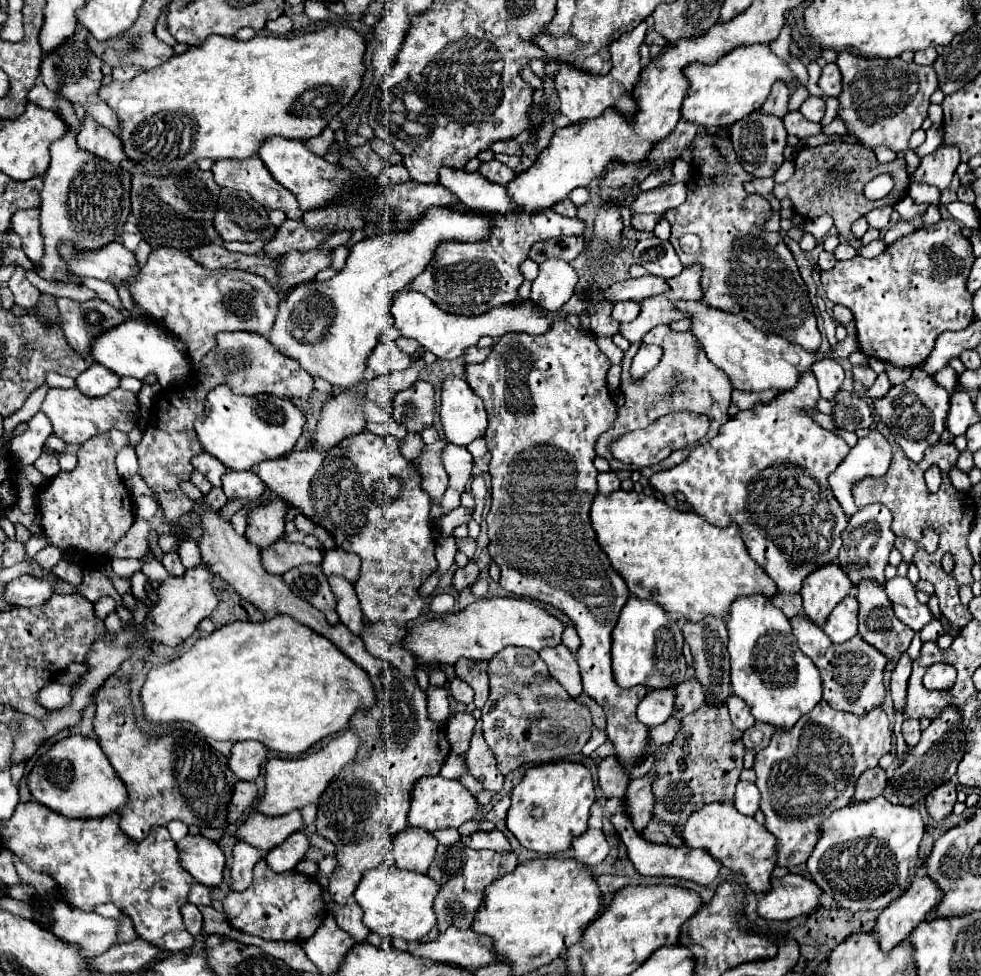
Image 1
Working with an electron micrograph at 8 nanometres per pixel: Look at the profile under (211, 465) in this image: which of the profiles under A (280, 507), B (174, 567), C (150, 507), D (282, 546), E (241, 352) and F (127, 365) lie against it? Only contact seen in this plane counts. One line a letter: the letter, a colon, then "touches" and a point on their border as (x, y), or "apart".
A: apart
B: apart
C: apart
D: apart
E: touches (192, 457)
F: apart

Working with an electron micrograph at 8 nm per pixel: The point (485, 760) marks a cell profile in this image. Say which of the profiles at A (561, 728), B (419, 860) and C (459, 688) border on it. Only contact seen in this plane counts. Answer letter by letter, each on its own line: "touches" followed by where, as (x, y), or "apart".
A: touches (490, 748)
B: apart
C: apart

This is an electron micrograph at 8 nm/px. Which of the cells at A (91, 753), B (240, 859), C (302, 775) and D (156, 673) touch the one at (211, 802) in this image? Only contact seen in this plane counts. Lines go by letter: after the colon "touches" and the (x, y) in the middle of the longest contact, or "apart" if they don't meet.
A: touches (114, 772)
B: apart
C: apart
D: touches (201, 734)

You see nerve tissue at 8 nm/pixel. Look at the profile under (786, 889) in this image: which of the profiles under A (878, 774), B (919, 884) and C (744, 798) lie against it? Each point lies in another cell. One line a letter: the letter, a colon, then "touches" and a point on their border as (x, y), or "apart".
A: apart
B: apart
C: apart

